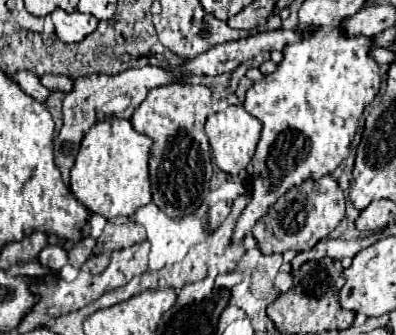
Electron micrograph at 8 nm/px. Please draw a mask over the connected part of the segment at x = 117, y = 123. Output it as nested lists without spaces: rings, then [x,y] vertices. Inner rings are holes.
[[[110,117],[90,127],[84,135],[76,163],[70,173],[72,195],[90,211],[106,219],[132,217],[140,207],[152,201],[148,181],[148,157],[152,139],[134,131],[126,119]]]

